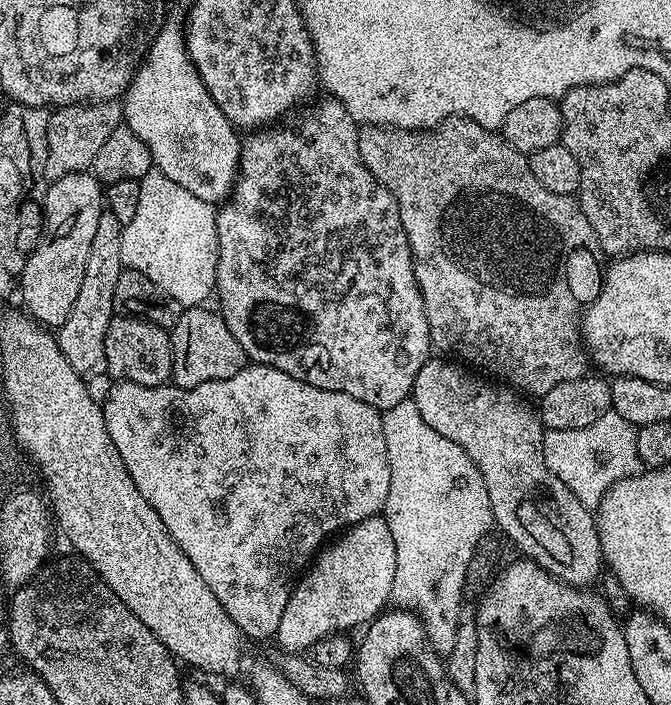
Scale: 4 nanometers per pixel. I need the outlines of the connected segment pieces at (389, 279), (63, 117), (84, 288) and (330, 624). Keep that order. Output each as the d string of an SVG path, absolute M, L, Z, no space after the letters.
M324 99L309 103L299 113L301 116L285 128L269 126L249 131L243 137L240 145L240 171L236 174L232 194L219 205L214 216L214 233L218 236L214 292L217 297L220 295L218 308L226 326L230 326L230 334L238 338L238 346L242 346L249 361L274 366L274 370L282 370L290 374L290 378L298 378L322 390L350 394L350 398L358 398L358 402L366 402L377 410L393 408L398 406L398 402L411 397L418 370L422 370L422 366L433 355L430 322L426 318L426 306L414 274L412 251L408 235L400 221L398 202L390 194L390 190L382 187L374 174L366 170L362 162L358 150L361 125L356 123L350 110L346 110L342 102Z
M115 100L68 104L64 108L56 108L48 117L46 134L48 157L43 179L51 182L58 178L66 178L66 174L89 171L94 158L98 158L98 150L102 150L106 138L110 138L111 132L122 123L123 119L123 107Z
M107 210L98 218L98 227L90 245L90 258L86 258L86 274L82 274L82 286L78 289L78 299L70 309L68 317L61 322L55 333L66 362L85 378L103 373L106 369L106 330L114 315L114 289L118 274L124 268L122 254L122 230L124 225Z
M383 515L371 516L341 531L313 559L307 571L297 580L286 602L286 610L282 610L282 618L278 621L275 643L286 652L304 654L314 646L314 642L327 636L351 633L351 628L356 628L359 624L364 626L375 620L381 612L385 611L387 604L384 603L392 600L392 587L397 566L398 550L394 544L394 534L390 532L388 521Z

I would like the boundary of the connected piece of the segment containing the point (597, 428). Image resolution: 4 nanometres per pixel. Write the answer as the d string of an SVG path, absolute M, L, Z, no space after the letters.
M613 411L582 430L545 431L546 466L550 466L554 478L562 481L574 494L574 498L582 502L582 506L595 510L619 480L630 478L641 471L636 433L635 427L629 426Z

